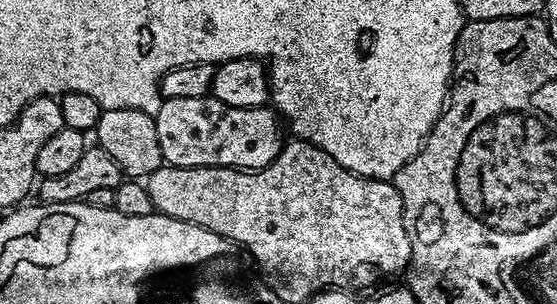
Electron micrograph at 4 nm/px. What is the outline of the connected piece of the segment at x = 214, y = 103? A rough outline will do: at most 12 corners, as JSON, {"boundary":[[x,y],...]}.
{"boundary":[[165,99],[173,166],[264,169],[285,144],[271,107]]}

